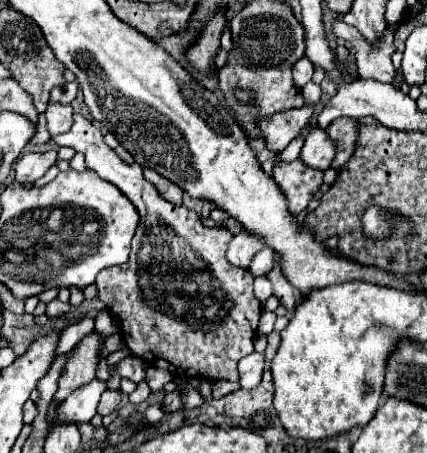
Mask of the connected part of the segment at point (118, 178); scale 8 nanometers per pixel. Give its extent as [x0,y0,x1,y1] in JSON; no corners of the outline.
[55,114,261,382]

